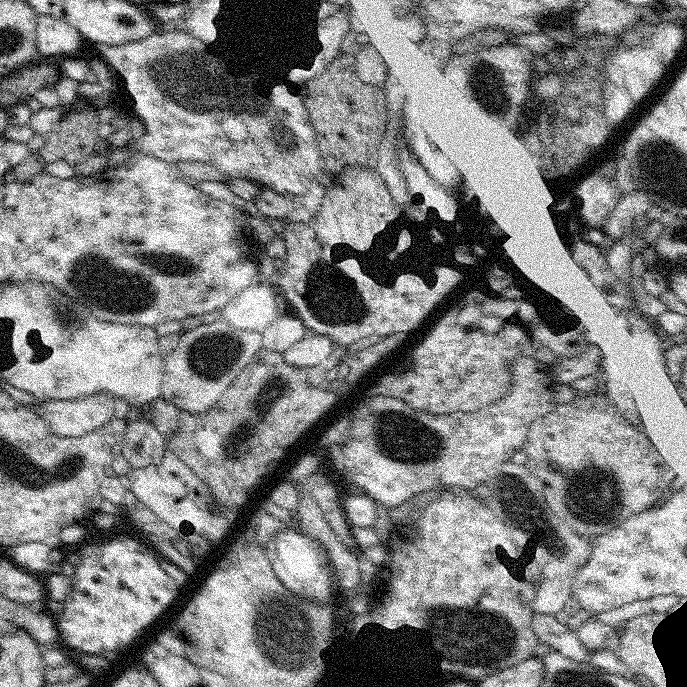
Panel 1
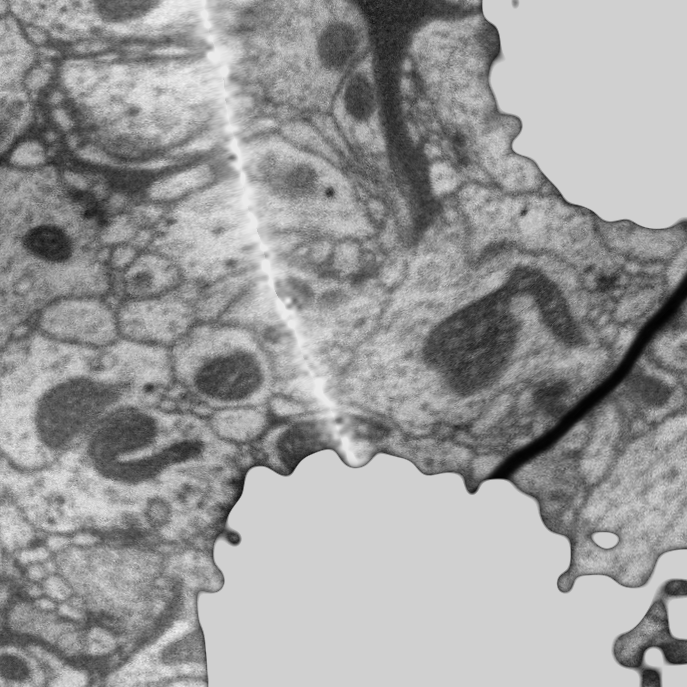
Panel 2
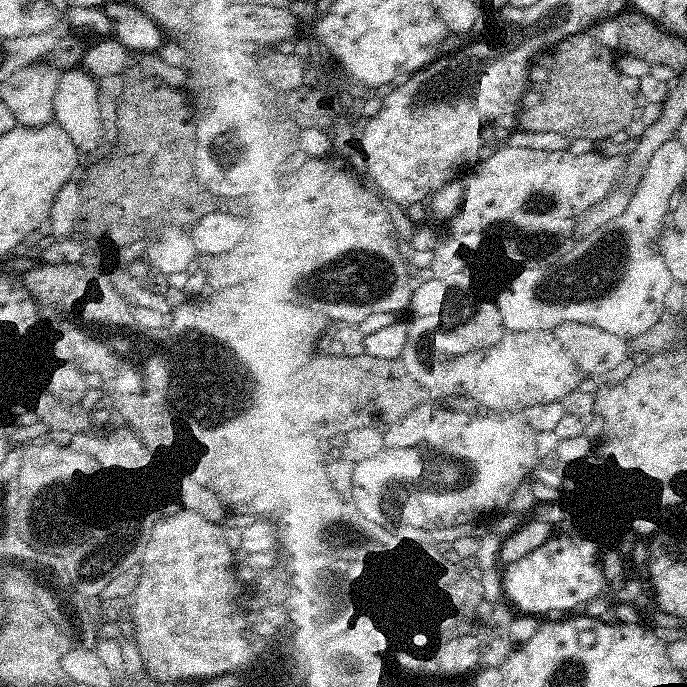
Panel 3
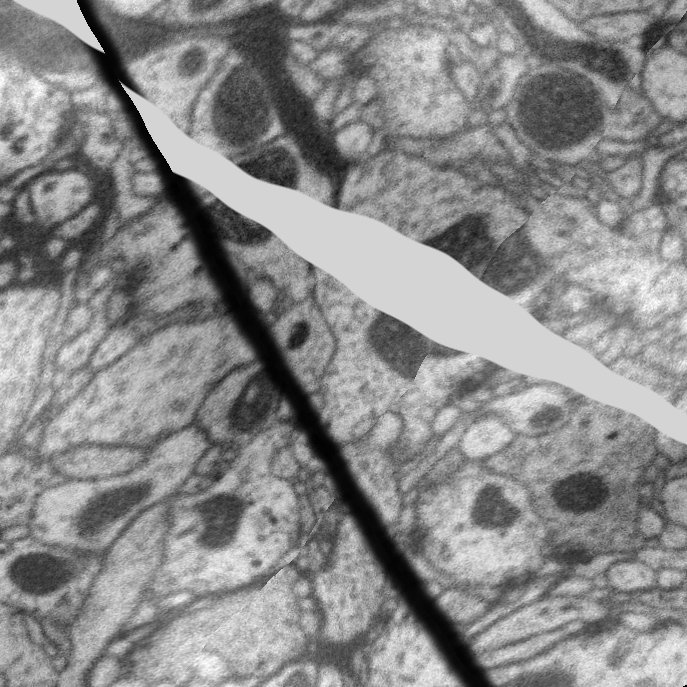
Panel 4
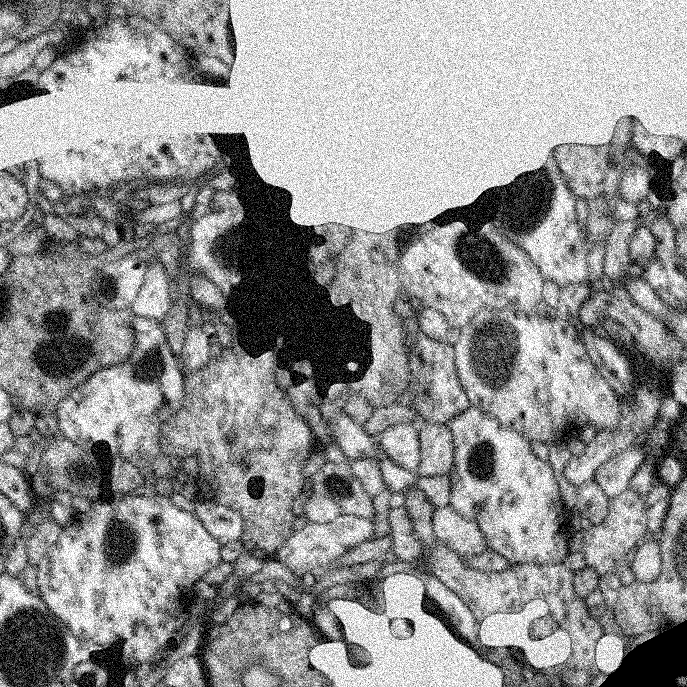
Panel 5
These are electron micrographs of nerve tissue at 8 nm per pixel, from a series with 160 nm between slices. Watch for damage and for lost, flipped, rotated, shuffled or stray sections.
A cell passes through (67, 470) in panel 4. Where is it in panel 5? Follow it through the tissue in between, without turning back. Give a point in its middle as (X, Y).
(465, 537)

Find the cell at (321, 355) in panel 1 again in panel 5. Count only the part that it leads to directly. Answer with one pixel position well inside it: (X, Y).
(401, 442)

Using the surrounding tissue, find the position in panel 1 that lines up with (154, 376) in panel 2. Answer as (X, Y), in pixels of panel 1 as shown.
(153, 351)

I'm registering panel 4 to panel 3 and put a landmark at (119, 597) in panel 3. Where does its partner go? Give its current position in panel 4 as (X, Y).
(471, 32)

